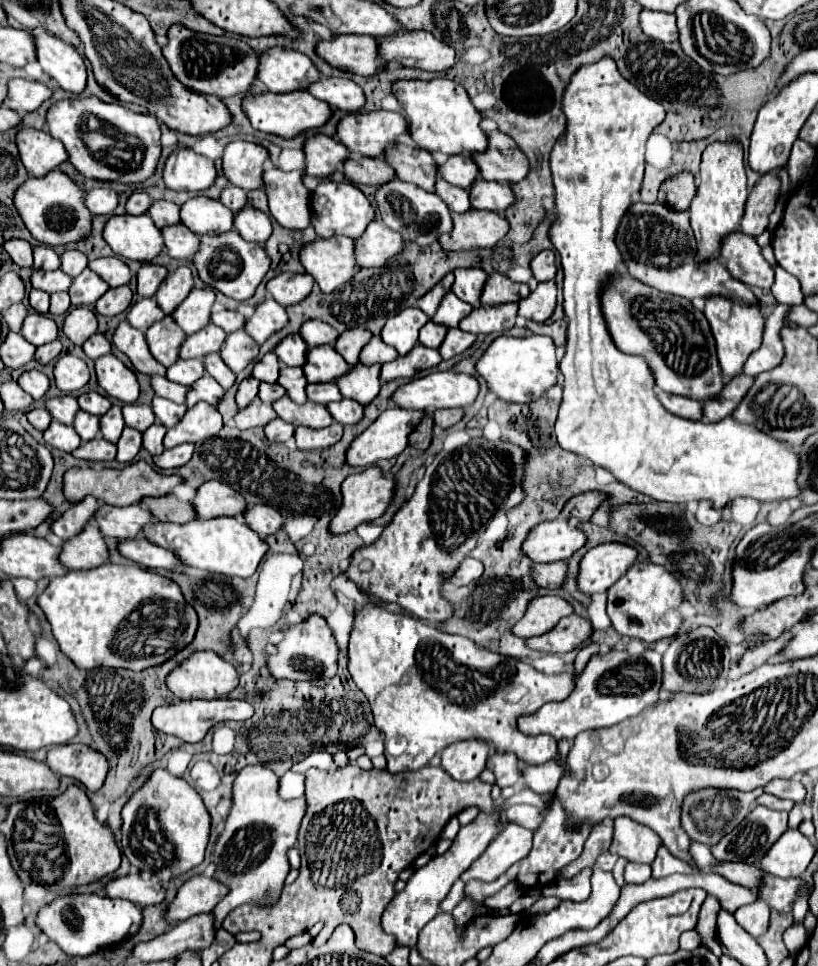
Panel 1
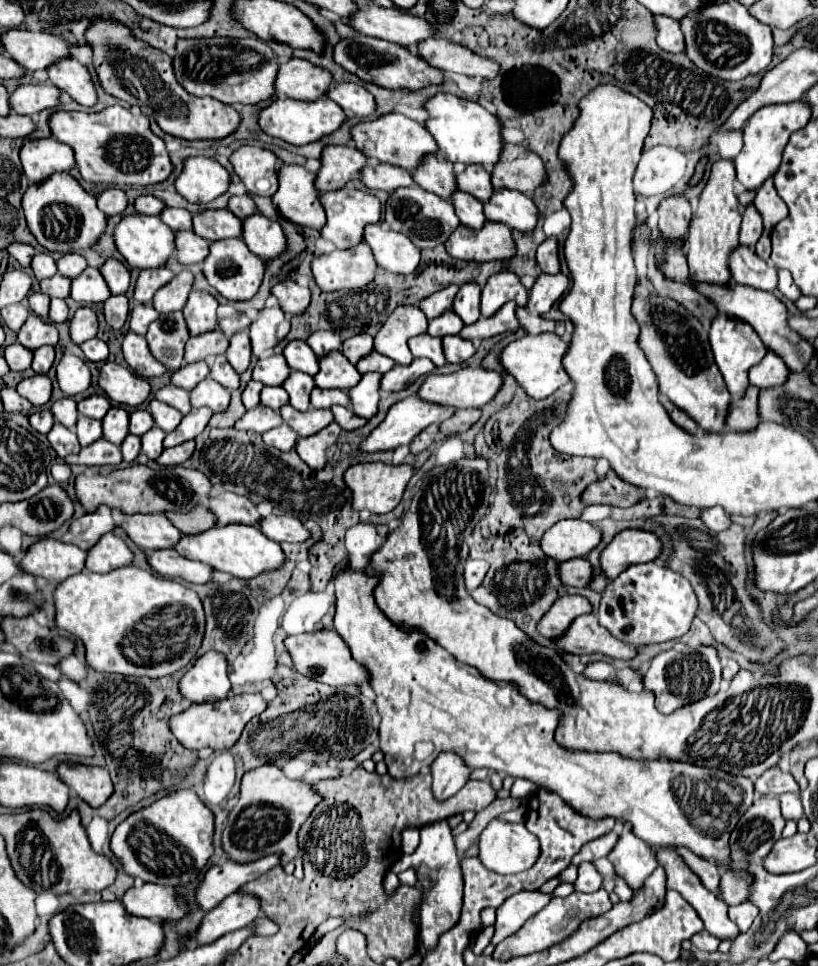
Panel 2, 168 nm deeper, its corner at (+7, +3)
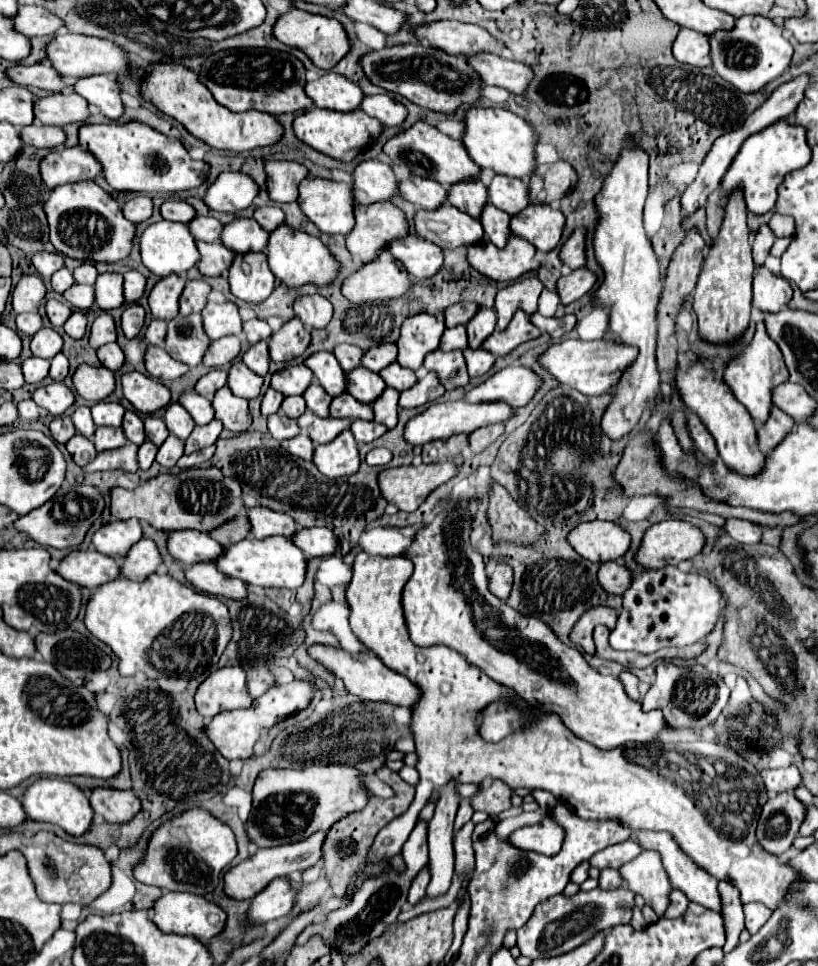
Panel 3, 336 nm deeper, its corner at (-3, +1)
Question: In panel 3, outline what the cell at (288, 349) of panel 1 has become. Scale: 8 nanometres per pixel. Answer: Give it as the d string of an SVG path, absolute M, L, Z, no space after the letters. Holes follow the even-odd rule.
M312 353L304 365L314 373L330 397L344 393L344 371L340 369L334 353Z

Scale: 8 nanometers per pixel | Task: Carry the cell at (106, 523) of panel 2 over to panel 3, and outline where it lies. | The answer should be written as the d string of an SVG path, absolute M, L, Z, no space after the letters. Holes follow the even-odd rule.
M126 519L126 521L110 521L102 525L92 535L92 545L96 551L114 557L116 561L122 561L126 551L142 537L142 527L138 519Z

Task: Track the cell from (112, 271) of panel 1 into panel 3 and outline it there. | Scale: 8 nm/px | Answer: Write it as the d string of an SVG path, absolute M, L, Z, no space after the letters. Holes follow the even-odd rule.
M126 271L124 273L124 297L126 303L134 303L136 299L142 297L146 287L146 277L140 275L138 271Z

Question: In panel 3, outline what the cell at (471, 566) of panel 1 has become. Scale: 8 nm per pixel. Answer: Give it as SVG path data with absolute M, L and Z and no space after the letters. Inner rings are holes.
M504 563L496 565L488 575L488 589L492 595L500 597L502 601L508 599L510 589L512 589L512 569Z

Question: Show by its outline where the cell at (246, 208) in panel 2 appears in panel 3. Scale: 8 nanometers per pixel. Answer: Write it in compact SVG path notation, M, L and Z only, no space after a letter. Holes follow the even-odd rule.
M256 207L254 209L254 219L266 229L266 231L272 231L276 229L280 223L284 223L284 213L280 207Z

